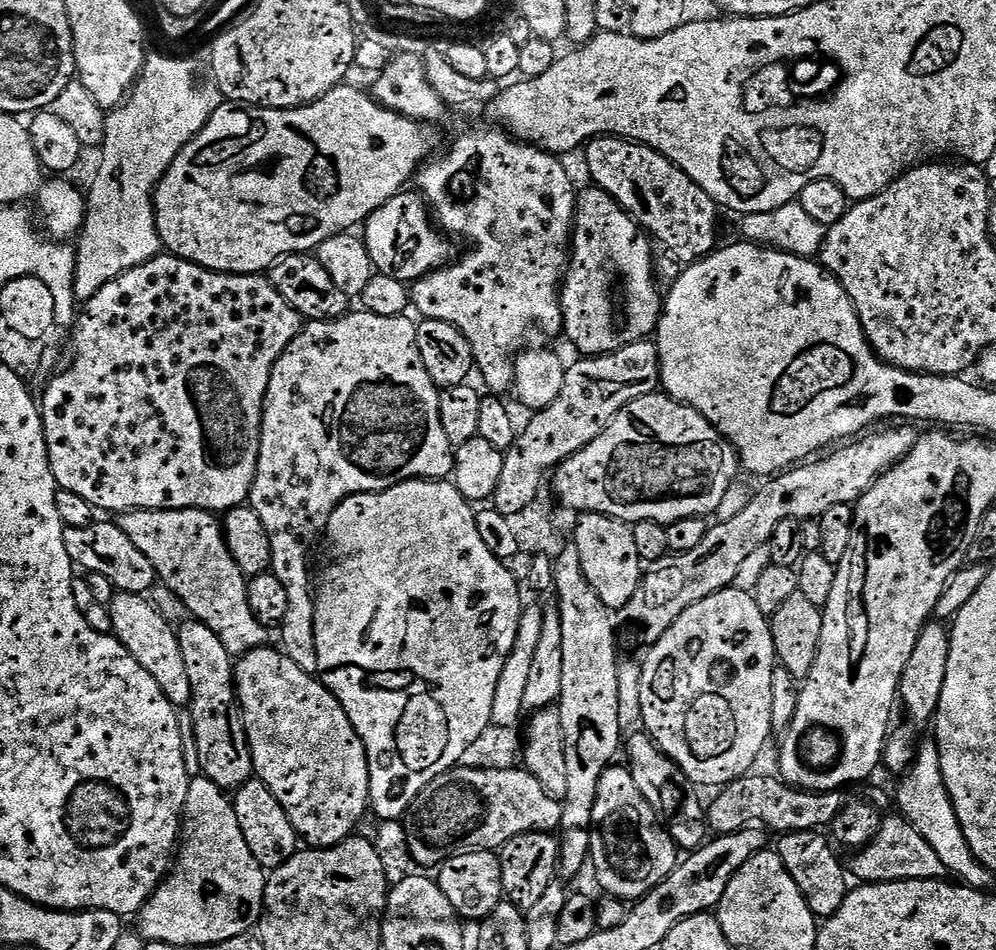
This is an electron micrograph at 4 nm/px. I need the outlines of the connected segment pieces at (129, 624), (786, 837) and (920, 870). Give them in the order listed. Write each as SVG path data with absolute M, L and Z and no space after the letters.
M121 592L113 598L110 611L113 628L111 631L126 646L128 655L133 656L152 675L158 686L162 686L170 703L177 706L191 705L190 674L186 674L186 662L182 662L177 629L166 618L162 618L162 614L158 614L158 610L144 596L131 596L128 592Z
M819 831L789 832L781 835L779 840L778 855L780 860L784 864L784 869L790 874L790 878L794 878L794 882L800 893L806 898L810 910L817 918L835 916L837 910L848 898L850 876L846 871L845 861L843 864L836 857L835 850L837 851L837 849L830 843L829 837Z
M885 815L880 821L880 829L865 848L859 849L850 860L850 872L857 881L866 884L889 884L895 880L936 880L949 875L947 866L940 860L936 850L930 846L916 829L911 819L903 815Z

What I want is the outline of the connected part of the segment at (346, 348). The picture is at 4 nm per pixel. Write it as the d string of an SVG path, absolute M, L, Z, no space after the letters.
M367 310L359 311L353 311L339 320L313 320L305 323L294 338L294 342L290 342L290 346L286 346L282 358L278 358L278 362L270 374L270 386L264 399L264 421L260 431L260 457L250 497L250 507L260 515L270 534L270 554L272 555L270 570L276 575L278 582L282 582L282 586L286 586L286 594L290 601L290 606L286 608L286 618L278 625L278 632L284 639L283 651L298 667L311 673L316 672L318 658L316 657L316 635L314 634L316 597L314 595L314 580L312 584L312 568L308 563L312 560L312 547L319 540L321 543L336 507L347 496L357 496L363 492L384 492L387 488L393 488L407 480L444 480L451 477L454 472L454 445L450 442L450 438L446 438L446 430L442 430L441 389L436 387L422 362L422 354L418 350L417 321L415 319L408 320L407 315L386 318Z

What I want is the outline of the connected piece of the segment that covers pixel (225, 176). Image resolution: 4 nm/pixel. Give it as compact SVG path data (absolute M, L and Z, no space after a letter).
M337 86L329 90L326 95L320 100L314 101L313 104L303 104L300 108L261 108L259 106L236 106L233 107L233 112L230 109L224 108L228 106L217 107L213 112L211 119L208 120L208 125L198 133L198 135L191 140L187 146L181 150L176 156L176 160L168 168L167 175L160 181L159 189L154 197L154 203L156 206L156 227L163 230L170 239L176 243L174 248L175 255L179 256L182 260L191 260L194 264L201 264L204 268L211 268L213 272L231 272L233 274L260 274L265 270L271 269L272 265L277 260L282 260L286 256L295 256L297 254L308 254L313 250L319 249L322 242L326 242L332 236L339 236L347 233L355 226L363 225L364 221L368 219L370 214L374 214L374 210L378 210L386 203L387 200L397 199L401 195L400 187L407 182L408 179L417 175L418 169L433 155L432 151L436 148L436 132L431 123L421 122L419 120L412 119L411 116L403 116L400 112L393 112L392 109L384 107L382 104L376 103L375 99L367 91L359 92L356 88L348 88L349 86Z

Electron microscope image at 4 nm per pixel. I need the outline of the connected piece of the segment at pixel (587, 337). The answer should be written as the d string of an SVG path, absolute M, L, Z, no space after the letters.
M588 186L578 196L578 211L574 225L574 251L562 285L561 307L564 309L563 335L584 358L607 356L621 347L612 321L612 296L608 293L608 260L628 287L628 328L633 341L651 337L662 312L662 292L656 289L652 273L652 244L635 219L609 193Z

